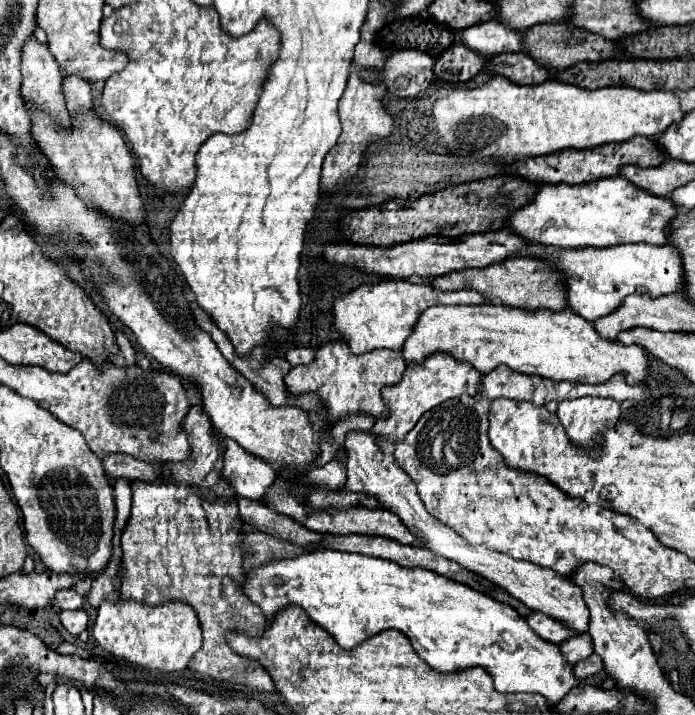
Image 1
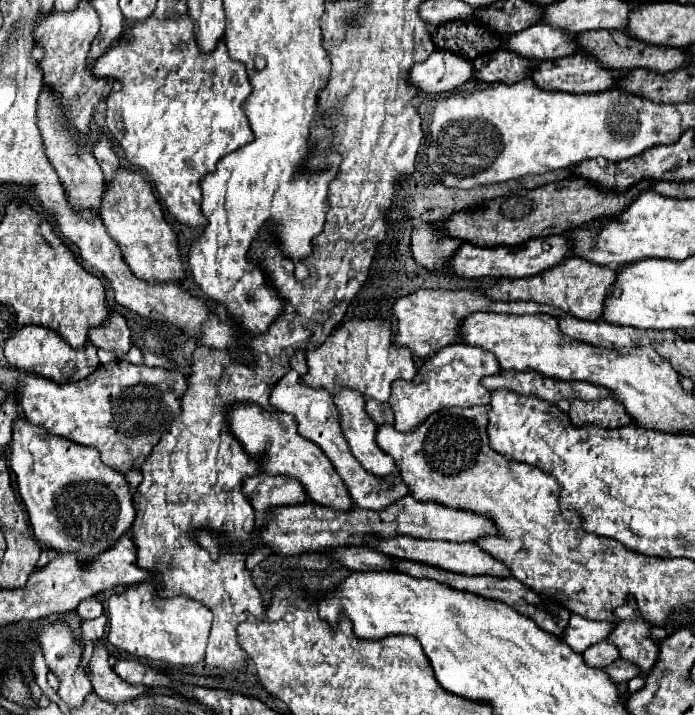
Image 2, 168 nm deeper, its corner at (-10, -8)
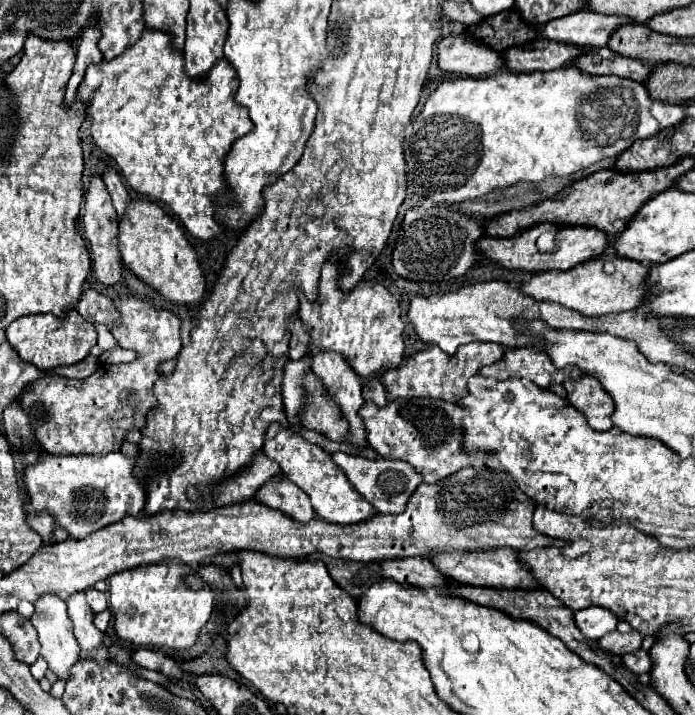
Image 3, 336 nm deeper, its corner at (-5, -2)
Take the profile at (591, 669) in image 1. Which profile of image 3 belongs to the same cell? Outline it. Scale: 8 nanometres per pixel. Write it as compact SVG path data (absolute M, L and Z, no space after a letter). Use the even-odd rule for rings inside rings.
M636 650L632 654L626 654L626 656L622 656L622 662L634 674L644 674L644 672L652 670L652 660L646 650Z

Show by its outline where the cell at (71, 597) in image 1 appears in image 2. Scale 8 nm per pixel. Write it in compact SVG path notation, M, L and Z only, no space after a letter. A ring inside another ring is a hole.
M87 598L77 606L77 614L81 620L91 620L103 614L103 604L97 598Z

